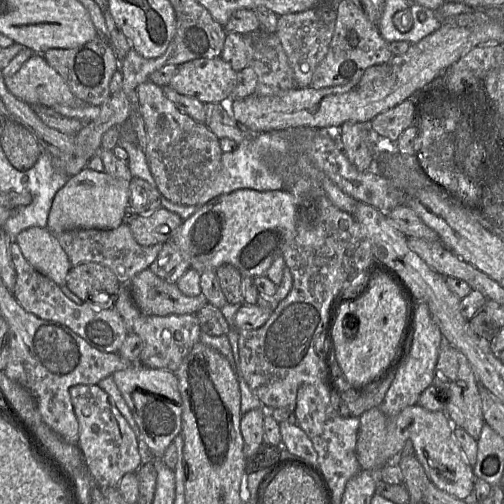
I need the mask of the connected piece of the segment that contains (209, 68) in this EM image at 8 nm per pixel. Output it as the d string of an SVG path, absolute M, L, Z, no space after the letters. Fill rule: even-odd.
M219 56L178 65L168 85L202 103L219 103L231 95L236 81L237 72Z

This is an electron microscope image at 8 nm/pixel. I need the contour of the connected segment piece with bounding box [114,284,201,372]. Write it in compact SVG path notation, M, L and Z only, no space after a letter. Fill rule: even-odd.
M121 284L114 307L121 315L128 334L136 334L143 342L139 362L150 368L175 372L193 346L200 342L201 329L196 315L143 315L133 302L128 284Z

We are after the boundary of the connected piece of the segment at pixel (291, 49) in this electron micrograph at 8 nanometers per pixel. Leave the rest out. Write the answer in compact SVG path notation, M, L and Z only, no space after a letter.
M322 3L308 10L278 17L275 34L288 57L299 88L310 86L316 67L325 58L336 23L336 5Z

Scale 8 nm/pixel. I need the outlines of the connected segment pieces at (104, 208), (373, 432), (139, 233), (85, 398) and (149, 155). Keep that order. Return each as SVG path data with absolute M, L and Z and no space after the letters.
M85 167L55 195L50 209L47 229L52 234L74 229L110 230L122 224L129 203L130 181L116 179L108 174L95 172Z
M415 404L393 417L387 417L379 407L373 407L362 413L359 422L356 456L363 470L397 463L405 442L411 440L414 455L437 488L461 500L473 491L477 477L454 438L456 425L452 424L445 411L430 411Z
M160 207L149 214L136 216L128 225L139 245L153 246L170 241L182 223L179 215Z
M76 385L70 389L70 397L79 424L78 447L90 476L100 488L117 487L126 473L136 472L142 465L135 433L98 385Z
M146 81L136 88L147 135L146 160L159 193L170 202L183 206L197 205L221 169L222 150L217 136L205 125L181 113L164 95L162 87Z

